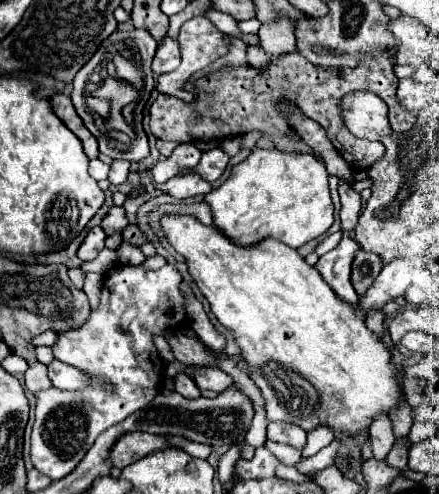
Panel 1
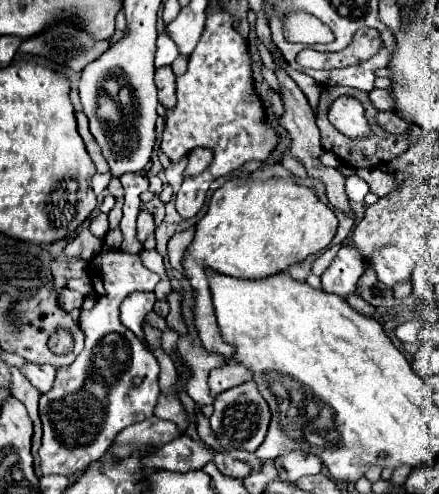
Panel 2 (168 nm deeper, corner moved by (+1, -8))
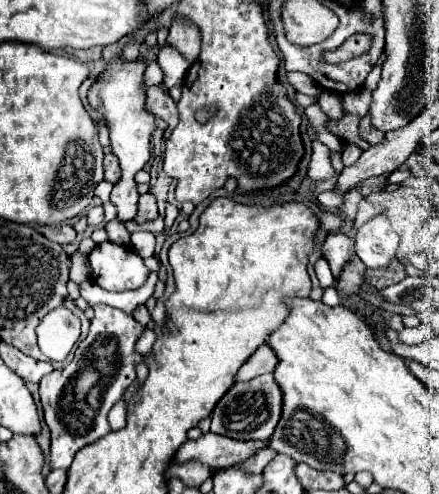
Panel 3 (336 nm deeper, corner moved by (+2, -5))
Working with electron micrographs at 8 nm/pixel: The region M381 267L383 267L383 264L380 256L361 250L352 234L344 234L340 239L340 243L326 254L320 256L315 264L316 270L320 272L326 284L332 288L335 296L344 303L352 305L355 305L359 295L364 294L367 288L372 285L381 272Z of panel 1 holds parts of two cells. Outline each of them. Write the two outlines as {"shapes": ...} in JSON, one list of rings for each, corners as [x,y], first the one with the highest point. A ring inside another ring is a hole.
{"shapes":[[[[344,234],[340,243],[320,256],[315,264],[326,284],[344,303],[355,305],[359,295],[351,283],[351,267],[355,252],[361,249],[352,234]]],[[[361,249],[355,252],[351,267],[351,283],[358,295],[364,294],[367,288],[372,285],[381,272],[381,267],[383,264],[377,254]]]]}

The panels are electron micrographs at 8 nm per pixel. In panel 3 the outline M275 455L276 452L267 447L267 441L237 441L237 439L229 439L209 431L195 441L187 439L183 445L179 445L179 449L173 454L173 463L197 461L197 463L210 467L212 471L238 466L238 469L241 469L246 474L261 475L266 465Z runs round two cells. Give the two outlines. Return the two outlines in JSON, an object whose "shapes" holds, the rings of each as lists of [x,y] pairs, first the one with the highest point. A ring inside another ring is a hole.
{"shapes":[[[[209,431],[195,441],[187,439],[183,445],[179,445],[179,449],[173,454],[173,463],[197,461],[197,463],[202,463],[202,465],[210,467],[210,470],[215,471],[237,466],[237,463],[247,460],[248,457],[251,457],[252,454],[263,447],[267,447],[267,441],[237,441],[237,439],[229,439],[228,437],[216,435],[212,431]]],[[[268,447],[256,451],[247,460],[237,463],[238,469],[249,475],[261,475],[269,461],[275,457],[276,452]]]]}

